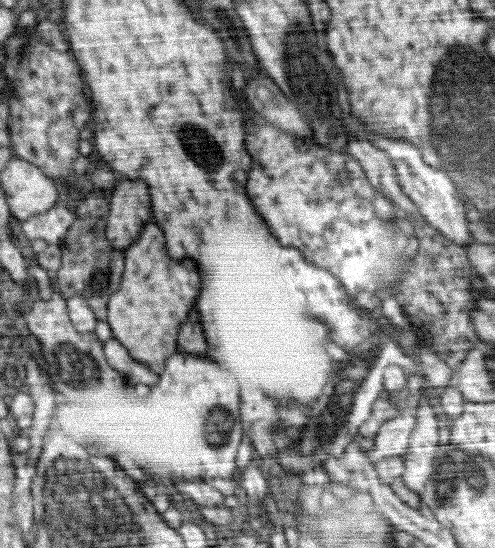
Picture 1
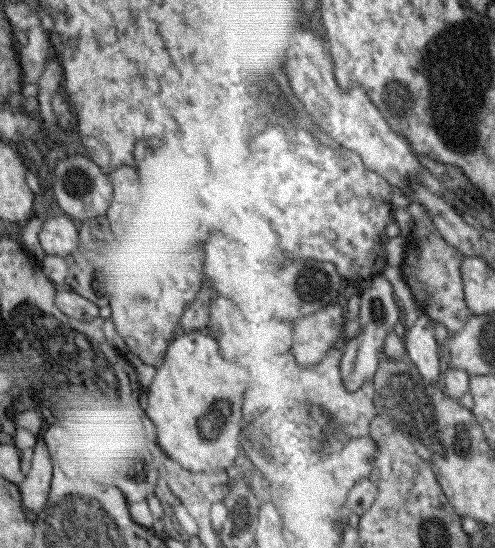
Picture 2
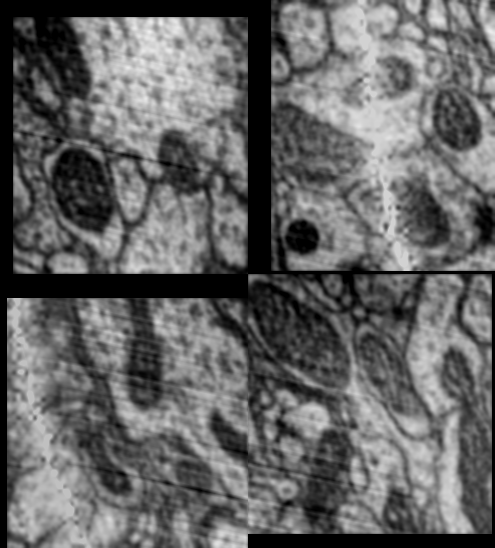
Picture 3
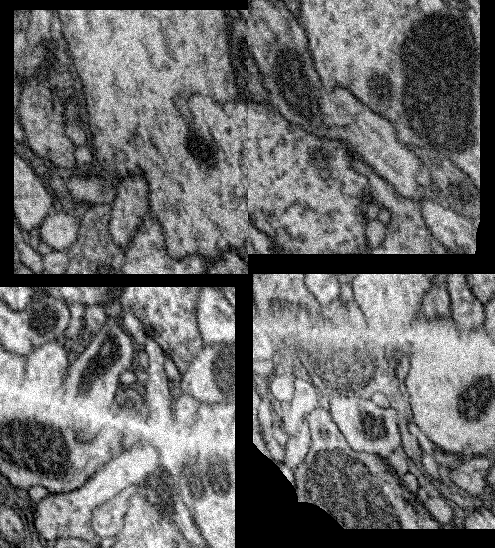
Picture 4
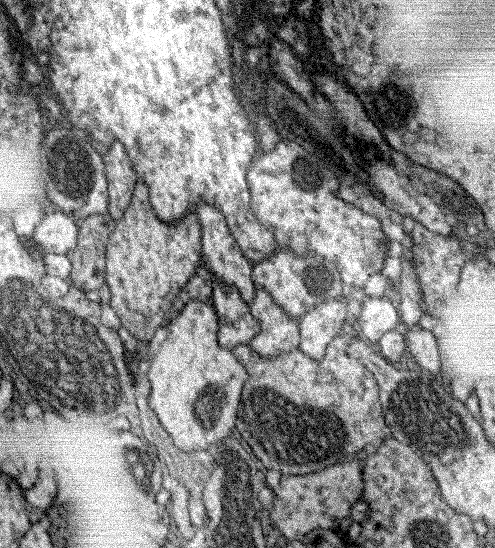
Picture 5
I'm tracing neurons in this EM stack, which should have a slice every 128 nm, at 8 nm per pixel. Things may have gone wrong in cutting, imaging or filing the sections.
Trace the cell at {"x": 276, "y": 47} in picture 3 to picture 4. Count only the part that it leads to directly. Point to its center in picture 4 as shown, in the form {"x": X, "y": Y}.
{"x": 469, "y": 313}

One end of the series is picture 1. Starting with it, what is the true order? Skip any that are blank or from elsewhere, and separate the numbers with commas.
1, 4, 2, 5, 3

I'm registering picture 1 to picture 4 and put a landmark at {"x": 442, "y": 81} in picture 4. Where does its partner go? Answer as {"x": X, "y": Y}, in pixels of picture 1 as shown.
{"x": 466, "y": 103}

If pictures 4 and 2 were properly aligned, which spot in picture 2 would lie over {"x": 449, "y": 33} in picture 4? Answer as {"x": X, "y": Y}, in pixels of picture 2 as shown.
{"x": 471, "y": 45}

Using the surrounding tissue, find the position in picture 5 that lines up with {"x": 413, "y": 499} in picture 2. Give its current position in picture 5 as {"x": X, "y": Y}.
{"x": 415, "y": 509}

